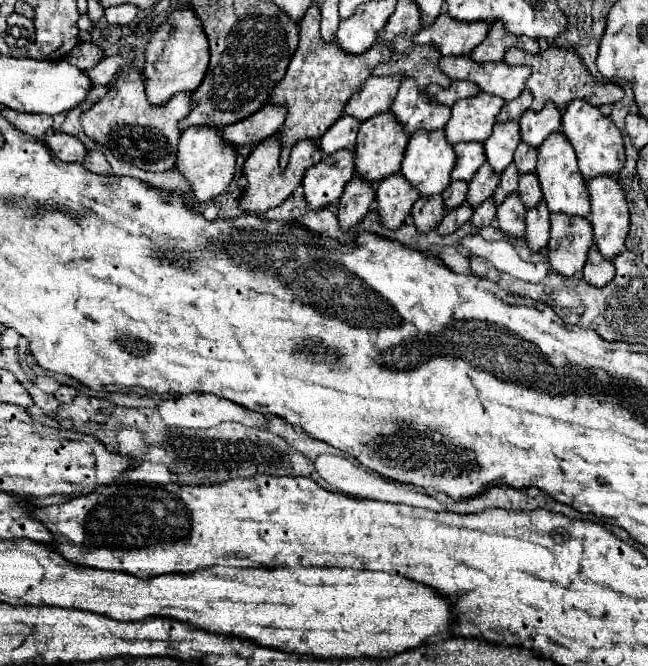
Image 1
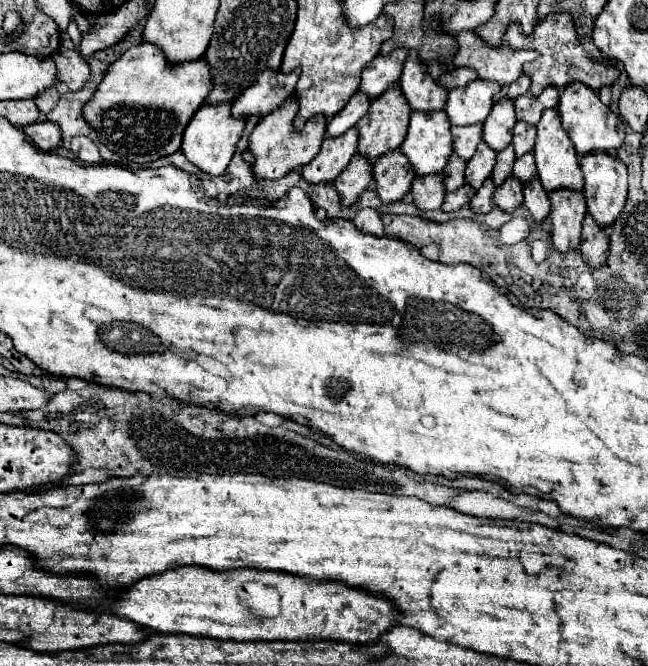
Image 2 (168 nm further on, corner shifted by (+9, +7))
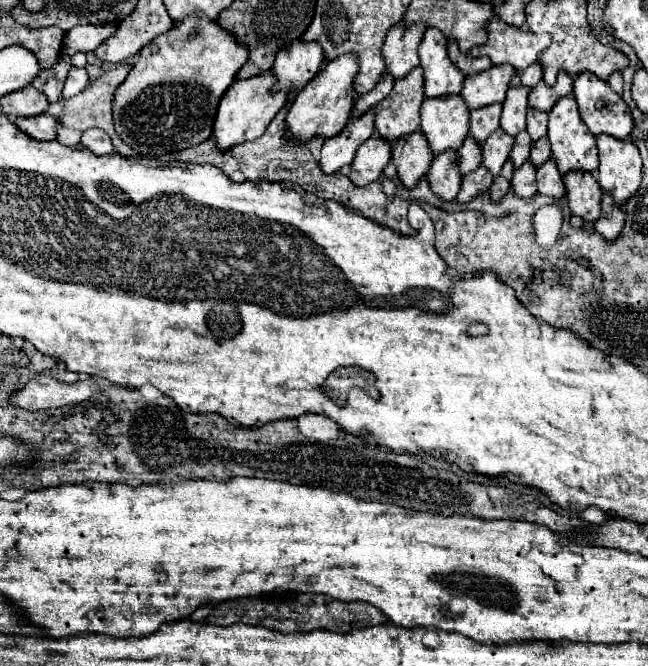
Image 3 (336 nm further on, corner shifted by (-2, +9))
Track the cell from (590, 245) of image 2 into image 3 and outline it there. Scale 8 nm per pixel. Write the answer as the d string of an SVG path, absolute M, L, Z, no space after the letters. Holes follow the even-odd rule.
M604 193L602 195L602 215L596 221L596 231L604 235L606 239L616 239L624 227L624 221L626 221L624 207L616 205L612 195Z

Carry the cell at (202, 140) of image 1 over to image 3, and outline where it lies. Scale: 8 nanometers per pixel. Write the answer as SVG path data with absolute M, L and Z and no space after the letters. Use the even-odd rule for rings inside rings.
M266 71L266 73L260 73L250 79L236 79L226 89L226 93L220 101L220 107L218 107L216 121L214 121L214 137L216 137L220 149L228 149L238 143L246 143L248 139L258 139L266 131L268 123L286 105L288 93L292 91L290 87L286 87L286 89L280 89L274 93L272 91L274 85L276 85L276 75L272 71Z

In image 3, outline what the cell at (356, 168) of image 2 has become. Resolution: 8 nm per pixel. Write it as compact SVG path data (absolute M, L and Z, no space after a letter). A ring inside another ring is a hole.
M370 137L358 151L356 151L356 159L350 165L350 179L356 185L368 185L372 181L376 181L386 163L390 161L390 143L382 137Z

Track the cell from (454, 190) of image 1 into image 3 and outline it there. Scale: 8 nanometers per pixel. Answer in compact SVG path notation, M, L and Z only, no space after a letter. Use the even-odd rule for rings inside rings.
M472 135L464 139L464 145L458 149L458 157L460 157L462 175L466 175L468 171L476 171L476 167L482 165L482 147L476 143Z

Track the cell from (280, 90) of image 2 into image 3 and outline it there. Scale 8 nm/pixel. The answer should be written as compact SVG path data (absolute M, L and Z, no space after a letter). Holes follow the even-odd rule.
M296 39L290 43L290 47L282 49L280 55L276 55L276 63L272 71L278 77L278 83L274 89L302 89L314 75L320 71L324 63L324 51L318 41L302 41Z

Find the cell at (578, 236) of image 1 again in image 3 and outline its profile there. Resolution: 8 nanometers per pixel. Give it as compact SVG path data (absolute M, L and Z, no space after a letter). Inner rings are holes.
M568 171L564 175L568 205L574 215L584 217L586 223L594 223L600 217L602 187L588 171Z

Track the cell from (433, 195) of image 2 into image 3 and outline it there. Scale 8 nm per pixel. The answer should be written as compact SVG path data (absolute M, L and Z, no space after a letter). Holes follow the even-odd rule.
M444 151L434 157L428 171L428 181L432 191L444 201L452 201L460 191L462 175L456 159L458 159L456 151Z

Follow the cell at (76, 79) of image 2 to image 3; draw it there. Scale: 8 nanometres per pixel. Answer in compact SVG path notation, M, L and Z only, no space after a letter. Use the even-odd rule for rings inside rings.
M72 67L70 73L68 73L68 79L64 83L64 89L62 89L62 99L70 99L78 93L82 93L88 85L88 73L86 69L76 69Z

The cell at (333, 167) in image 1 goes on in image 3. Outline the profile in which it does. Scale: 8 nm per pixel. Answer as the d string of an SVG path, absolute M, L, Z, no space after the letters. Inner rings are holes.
M366 111L348 121L348 125L336 135L324 141L320 167L324 173L340 171L350 165L358 147L374 135L374 111Z

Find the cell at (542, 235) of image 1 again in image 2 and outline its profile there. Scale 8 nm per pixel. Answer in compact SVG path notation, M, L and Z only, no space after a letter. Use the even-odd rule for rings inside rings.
M537 175L533 177L533 181L527 181L525 183L525 207L531 215L533 221L541 223L547 219L549 215L549 199L547 199L547 193L541 189L541 183L537 181Z

